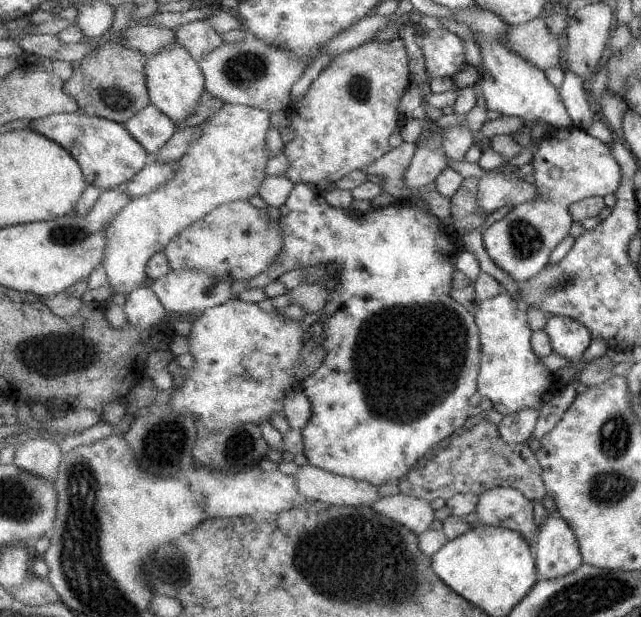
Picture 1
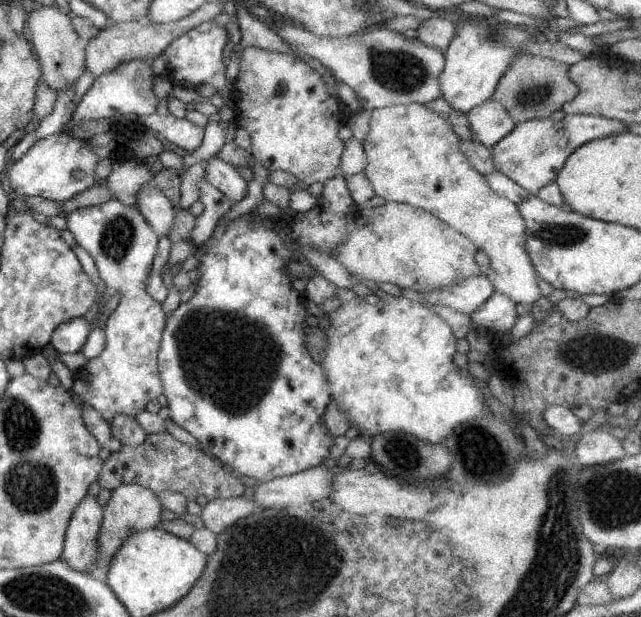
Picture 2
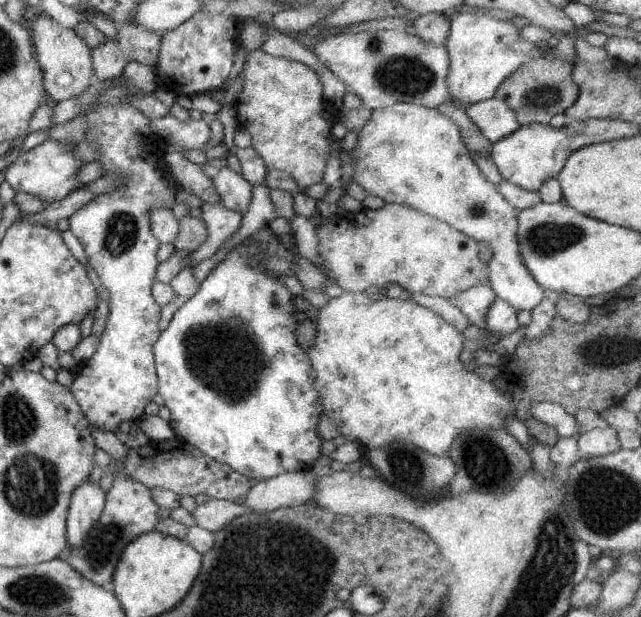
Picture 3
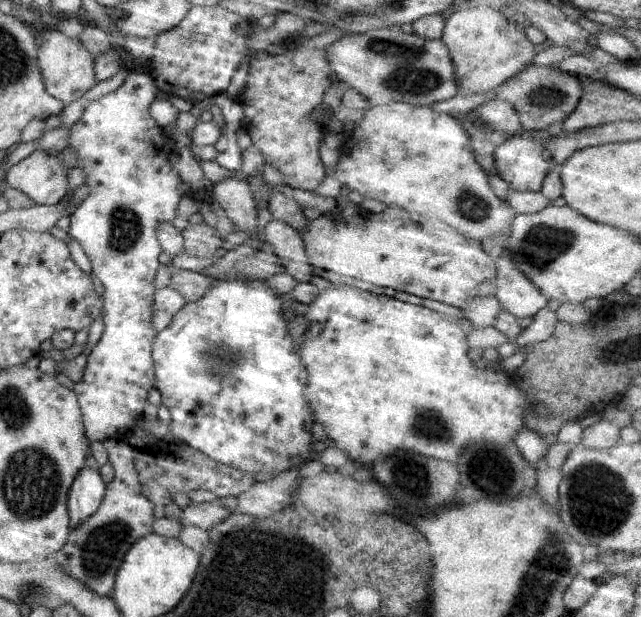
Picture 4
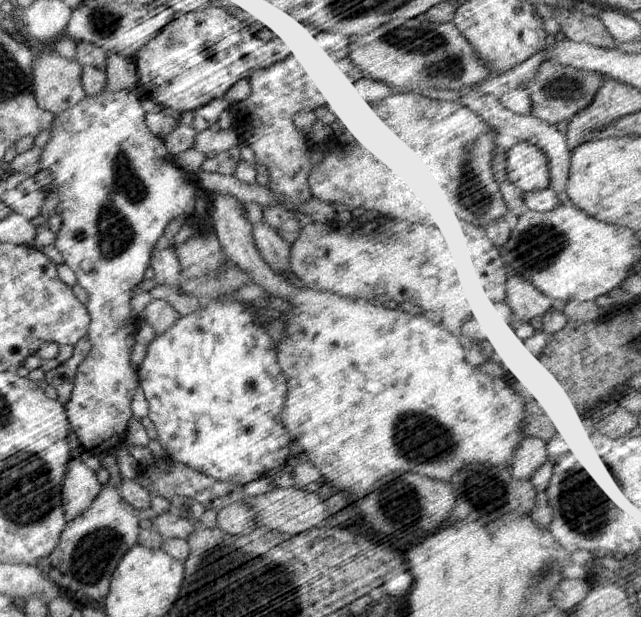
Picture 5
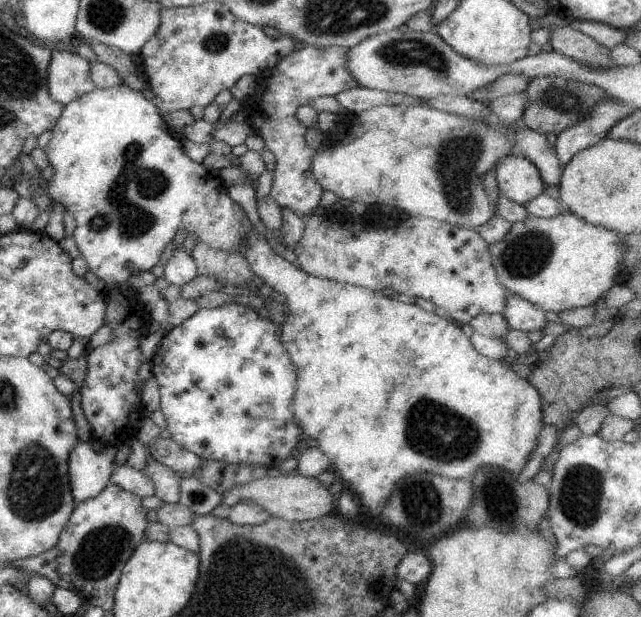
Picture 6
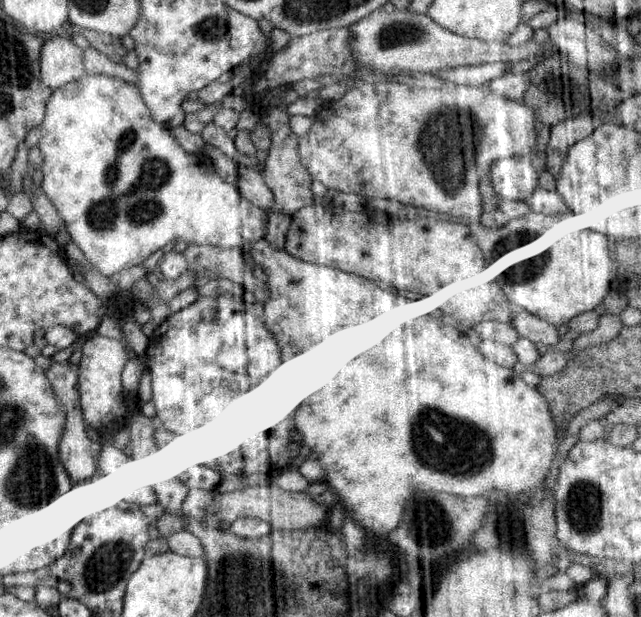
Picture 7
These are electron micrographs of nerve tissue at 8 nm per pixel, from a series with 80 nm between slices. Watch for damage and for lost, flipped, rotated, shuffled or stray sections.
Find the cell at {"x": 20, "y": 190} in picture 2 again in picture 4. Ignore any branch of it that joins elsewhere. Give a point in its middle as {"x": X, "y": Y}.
{"x": 42, "y": 175}

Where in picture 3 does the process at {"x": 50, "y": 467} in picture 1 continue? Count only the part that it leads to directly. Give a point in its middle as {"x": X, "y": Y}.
{"x": 596, "y": 443}

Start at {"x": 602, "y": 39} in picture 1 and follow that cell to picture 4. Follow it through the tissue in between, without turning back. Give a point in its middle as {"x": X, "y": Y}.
{"x": 66, "y": 66}

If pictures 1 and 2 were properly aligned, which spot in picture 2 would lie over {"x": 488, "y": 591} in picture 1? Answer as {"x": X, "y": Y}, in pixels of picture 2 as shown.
{"x": 152, "y": 591}

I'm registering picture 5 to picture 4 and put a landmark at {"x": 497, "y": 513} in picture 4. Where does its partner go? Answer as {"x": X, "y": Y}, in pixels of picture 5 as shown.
{"x": 487, "y": 521}

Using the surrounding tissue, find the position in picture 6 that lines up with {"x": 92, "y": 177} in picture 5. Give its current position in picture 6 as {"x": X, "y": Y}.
{"x": 105, "y": 167}

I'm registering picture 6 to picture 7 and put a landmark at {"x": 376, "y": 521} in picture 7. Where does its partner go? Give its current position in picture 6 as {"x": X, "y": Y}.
{"x": 371, "y": 511}

